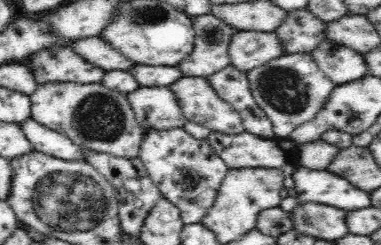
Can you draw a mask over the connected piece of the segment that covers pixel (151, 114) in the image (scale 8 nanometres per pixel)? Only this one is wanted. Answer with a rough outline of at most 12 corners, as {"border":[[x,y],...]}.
{"border":[[169,87],[125,94],[144,137],[151,130],[184,129]]}

